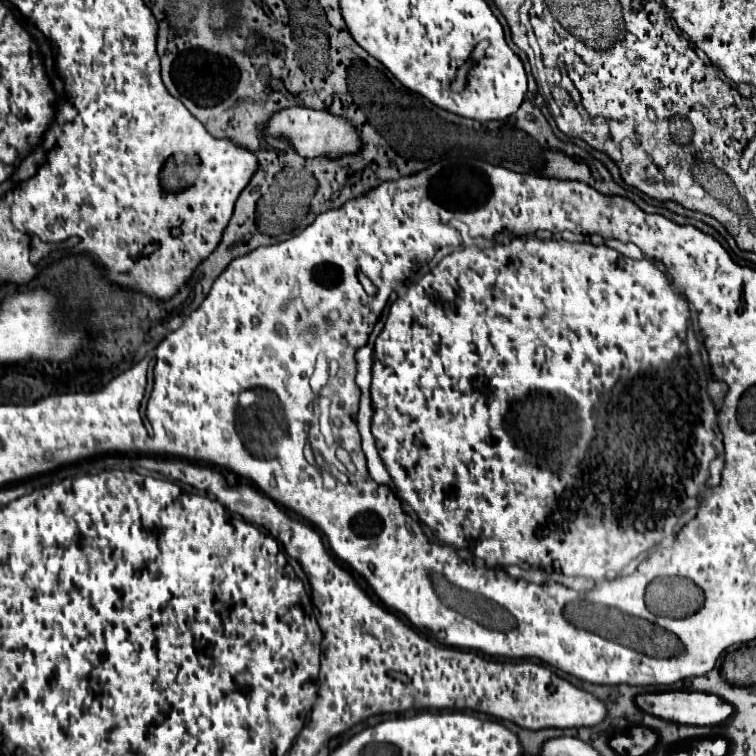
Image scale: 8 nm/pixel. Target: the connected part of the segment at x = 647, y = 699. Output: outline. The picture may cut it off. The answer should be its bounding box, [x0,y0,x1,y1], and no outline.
[636,691,734,725]

